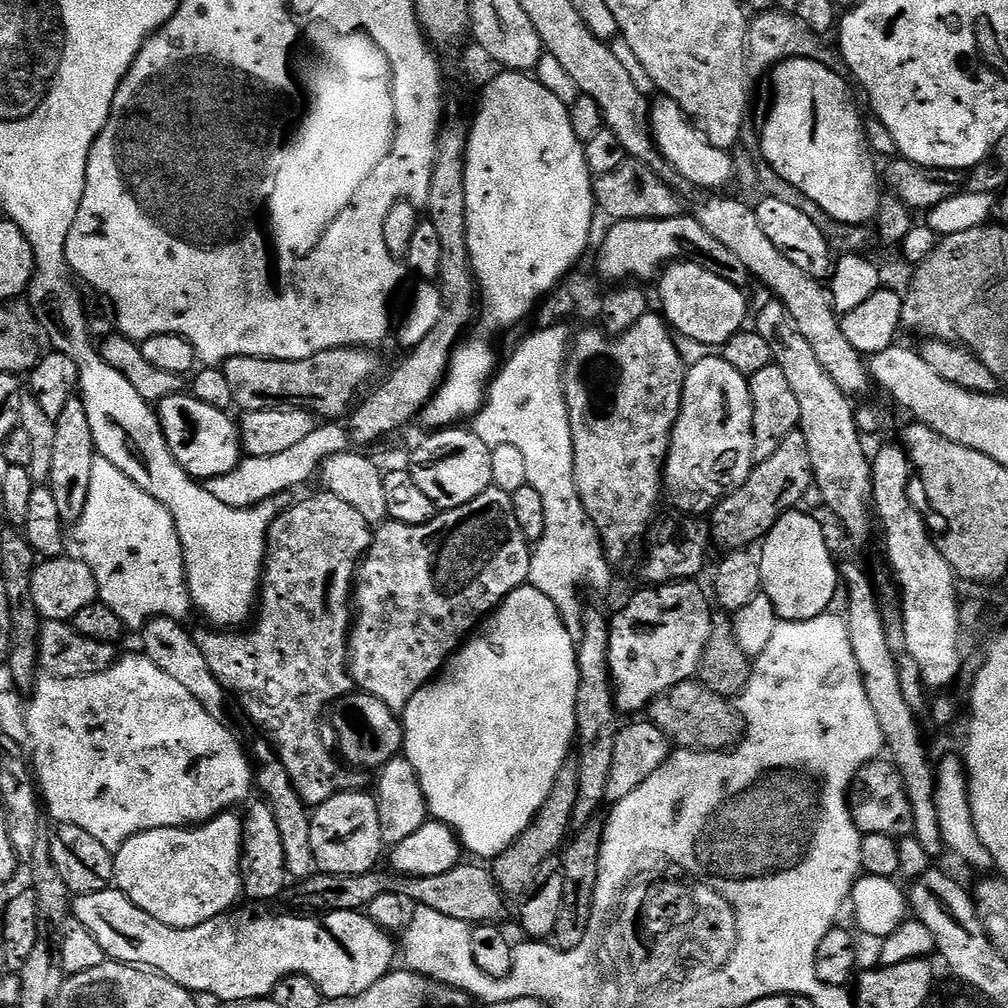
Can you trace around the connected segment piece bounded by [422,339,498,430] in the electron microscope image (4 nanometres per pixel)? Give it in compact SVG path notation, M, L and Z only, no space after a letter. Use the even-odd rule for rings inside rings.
M466 340L453 351L444 379L422 408L425 422L433 424L433 429L455 425L463 421L460 420L463 416L471 417L485 403L488 385L497 371L498 359L496 360L495 350L484 340Z

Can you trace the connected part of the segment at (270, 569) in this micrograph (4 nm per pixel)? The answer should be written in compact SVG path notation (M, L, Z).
M320 490L317 496L308 496L305 500L303 497L268 527L264 571L258 589L258 607L254 612L256 625L249 632L213 630L204 626L201 632L195 633L198 650L202 650L214 678L218 678L225 693L231 694L234 700L236 695L241 710L268 735L267 743L282 762L286 774L290 774L294 790L298 790L309 806L326 802L326 798L335 792L361 787L361 773L356 770L344 772L345 765L334 752L332 757L320 733L320 719L323 716L325 719L329 706L354 688L352 675L348 672L348 634L354 619L354 581L356 569L372 544L373 535L373 525L368 524L366 518L354 510L354 506L342 502L342 498L334 493Z

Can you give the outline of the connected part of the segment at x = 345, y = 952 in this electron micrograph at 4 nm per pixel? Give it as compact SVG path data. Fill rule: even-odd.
M115 886L77 895L70 904L71 919L82 922L82 926L94 934L107 959L117 960L120 964L153 968L166 978L178 982L178 986L188 992L213 996L225 1005L271 997L277 982L290 974L308 976L327 999L346 998L368 990L393 967L393 937L379 928L363 911L300 915L304 916L256 916L253 920L240 920L236 924L232 914L225 914L198 926L171 928L150 918L146 910L138 910L138 906L134 906L134 902L130 902L130 898L126 898L126 894L122 894Z

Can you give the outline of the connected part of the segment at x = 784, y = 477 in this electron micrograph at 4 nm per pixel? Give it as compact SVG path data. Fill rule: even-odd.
M798 430L786 434L786 438L782 438L778 450L774 450L774 454L770 454L770 458L759 461L746 478L746 482L742 482L742 486L738 486L721 500L715 501L714 507L711 509L711 512L713 511L712 520L710 519L711 543L715 547L717 544L718 547L724 548L723 550L744 550L752 546L748 544L754 543L755 540L756 543L763 541L768 531L776 524L777 516L793 511L799 505L796 503L807 494L808 488L810 492L813 484L810 454L806 450L806 438Z

